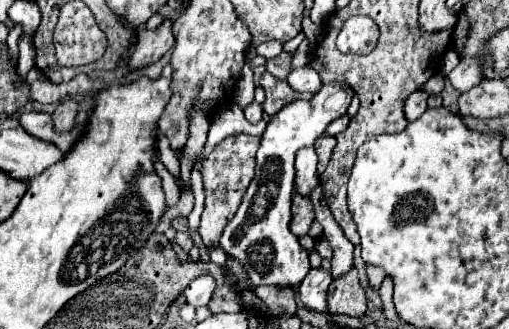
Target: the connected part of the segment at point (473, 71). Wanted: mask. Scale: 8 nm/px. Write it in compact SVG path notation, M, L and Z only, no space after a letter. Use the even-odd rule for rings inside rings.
M462 59L450 73L448 79L452 83L454 89L458 91L468 91L474 85L478 85L478 81L482 81L482 69L480 69L480 61L478 59Z

